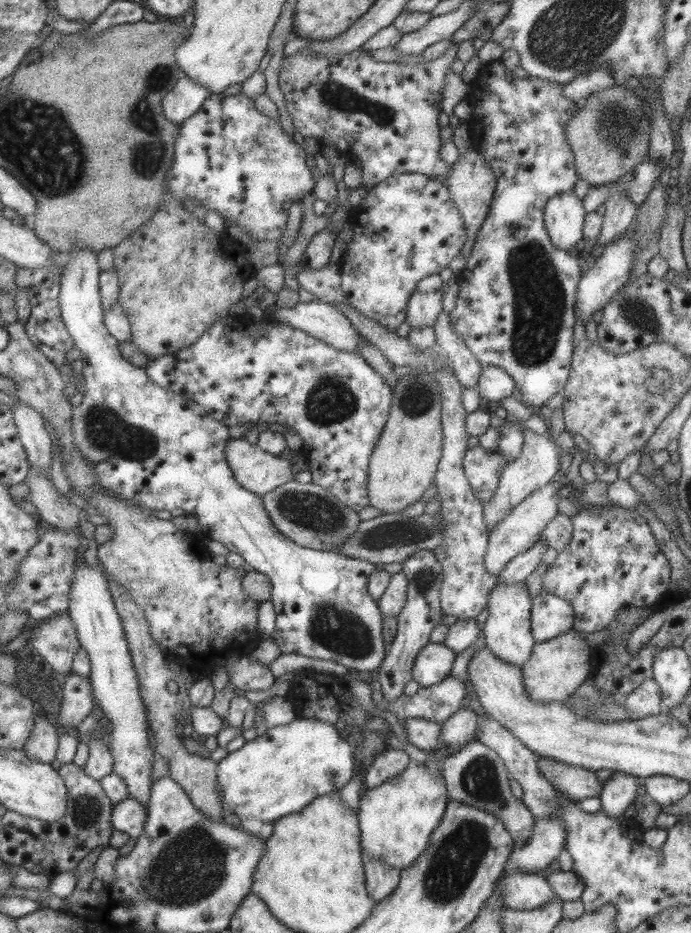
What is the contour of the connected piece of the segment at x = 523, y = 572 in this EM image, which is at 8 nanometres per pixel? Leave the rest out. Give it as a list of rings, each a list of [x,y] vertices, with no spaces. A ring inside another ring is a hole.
[[[535,541],[529,550],[515,556],[497,576],[497,583],[518,583],[524,581],[537,566],[541,565],[541,559],[545,552],[546,544],[543,541]]]

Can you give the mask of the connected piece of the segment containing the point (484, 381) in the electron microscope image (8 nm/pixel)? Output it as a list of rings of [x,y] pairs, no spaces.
[[[487,366],[480,370],[476,389],[481,398],[498,401],[501,398],[516,396],[515,382],[497,366]]]

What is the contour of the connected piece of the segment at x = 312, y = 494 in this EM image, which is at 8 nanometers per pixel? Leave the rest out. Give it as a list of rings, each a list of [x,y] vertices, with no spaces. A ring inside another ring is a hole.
[[[295,478],[261,497],[261,504],[271,524],[280,534],[295,544],[312,550],[335,553],[335,549],[357,531],[360,522],[357,513],[341,504],[322,487],[316,486],[311,481],[299,483]]]

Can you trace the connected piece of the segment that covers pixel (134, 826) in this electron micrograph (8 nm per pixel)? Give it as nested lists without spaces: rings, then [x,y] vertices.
[[[124,798],[112,806],[110,825],[136,839],[143,832],[146,812],[146,807],[141,806],[134,798]]]

